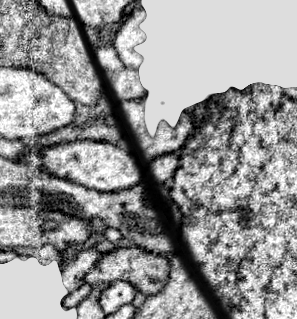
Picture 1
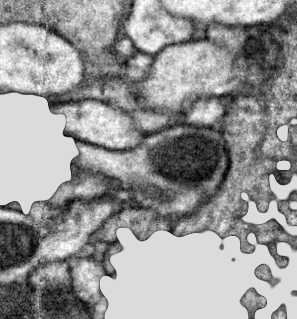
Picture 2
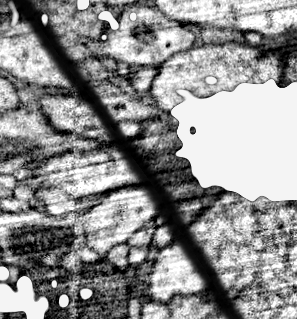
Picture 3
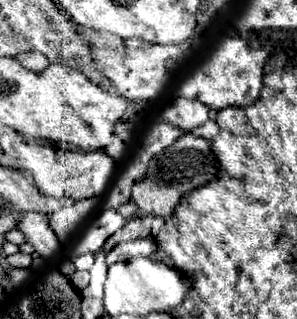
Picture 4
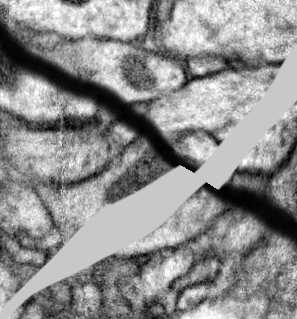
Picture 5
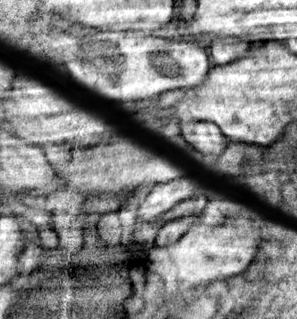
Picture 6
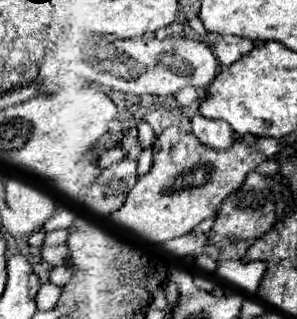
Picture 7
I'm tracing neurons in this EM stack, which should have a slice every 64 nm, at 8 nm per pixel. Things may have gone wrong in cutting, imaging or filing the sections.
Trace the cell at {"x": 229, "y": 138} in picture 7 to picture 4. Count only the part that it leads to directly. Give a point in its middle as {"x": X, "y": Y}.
{"x": 184, "y": 114}

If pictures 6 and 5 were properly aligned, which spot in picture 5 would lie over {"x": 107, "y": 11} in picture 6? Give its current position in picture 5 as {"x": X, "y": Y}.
{"x": 77, "y": 20}

